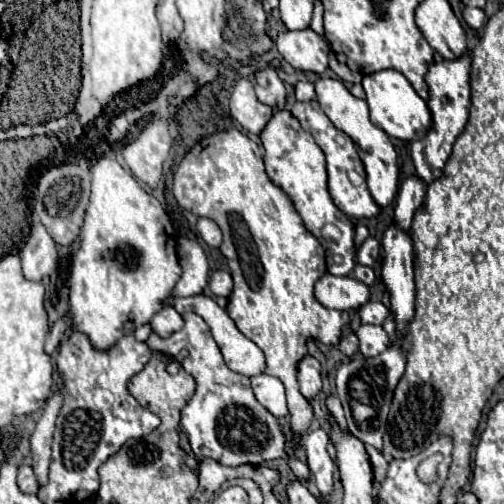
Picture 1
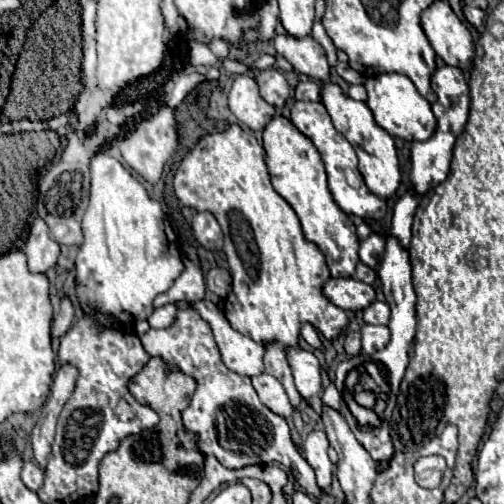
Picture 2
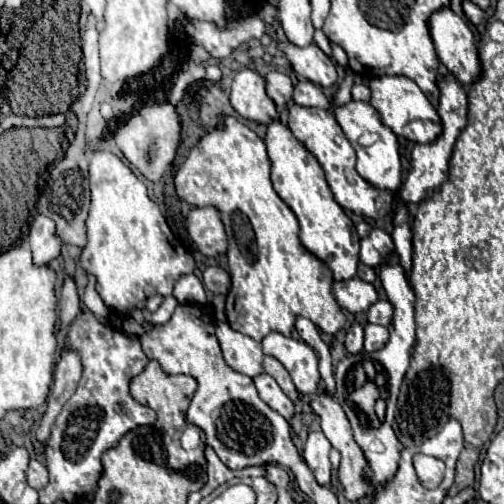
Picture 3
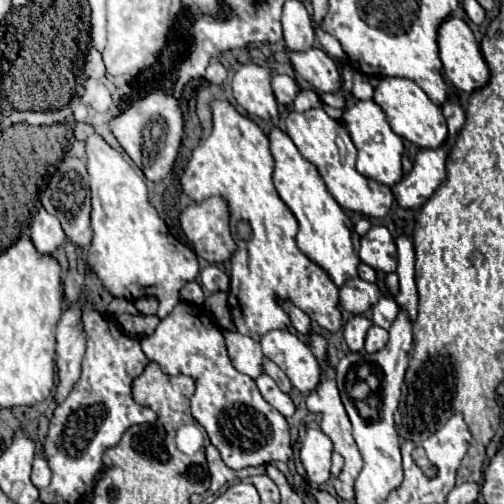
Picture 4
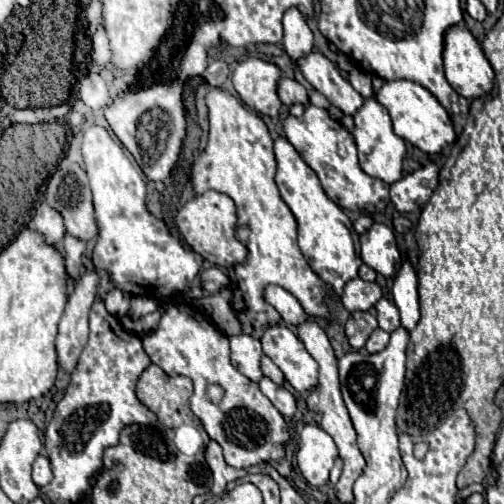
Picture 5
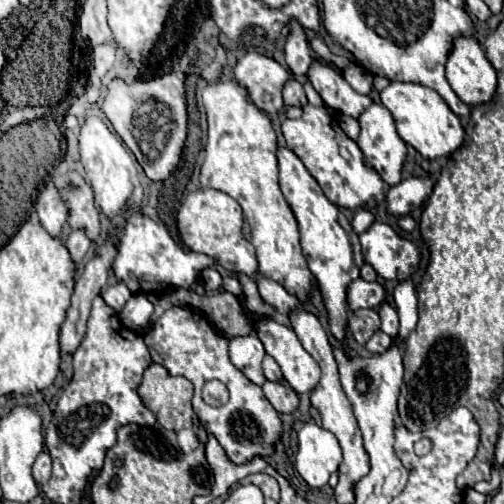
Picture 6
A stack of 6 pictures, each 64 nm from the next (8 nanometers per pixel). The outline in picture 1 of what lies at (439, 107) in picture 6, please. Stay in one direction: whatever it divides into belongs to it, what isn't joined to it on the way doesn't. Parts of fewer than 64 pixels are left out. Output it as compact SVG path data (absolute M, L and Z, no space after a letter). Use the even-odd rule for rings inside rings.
M380 70L366 74L362 78L362 88L366 92L366 102L370 108L370 120L382 128L388 136L400 140L420 140L432 124L430 110L426 102L416 94L412 84L398 70Z

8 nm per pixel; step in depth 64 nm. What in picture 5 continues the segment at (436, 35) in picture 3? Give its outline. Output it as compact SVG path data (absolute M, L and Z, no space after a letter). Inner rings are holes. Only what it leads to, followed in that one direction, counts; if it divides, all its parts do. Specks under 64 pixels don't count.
M456 24L452 28L446 30L444 34L444 72L446 72L446 80L450 82L450 86L464 98L474 100L476 96L486 96L492 90L494 84L494 72L492 66L488 64L478 40L470 34L470 30L466 28L466 24Z

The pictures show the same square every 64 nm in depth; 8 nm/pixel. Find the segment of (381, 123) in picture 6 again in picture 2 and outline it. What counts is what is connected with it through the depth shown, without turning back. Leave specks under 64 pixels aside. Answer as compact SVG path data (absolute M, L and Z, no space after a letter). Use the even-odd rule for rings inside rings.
M324 82L320 88L320 94L322 94L322 104L326 106L326 112L332 118L334 128L338 132L342 132L348 138L348 142L354 146L358 160L360 160L358 168L360 168L364 182L370 188L370 192L382 200L392 198L400 186L400 166L398 166L398 154L396 154L394 138L374 122L374 116L372 116L370 108L366 106L366 102L352 100L350 96L346 96L342 92L342 88L338 84Z

